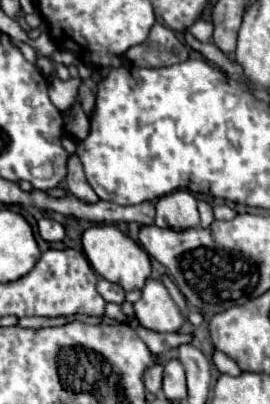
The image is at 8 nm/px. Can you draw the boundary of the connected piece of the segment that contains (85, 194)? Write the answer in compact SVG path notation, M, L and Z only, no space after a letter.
M72 153L68 157L68 175L66 175L66 185L68 185L68 191L82 199L82 201L98 201L98 195L94 193L94 189L88 185L86 177L84 177L84 169L82 169L82 161L78 159L76 153Z

